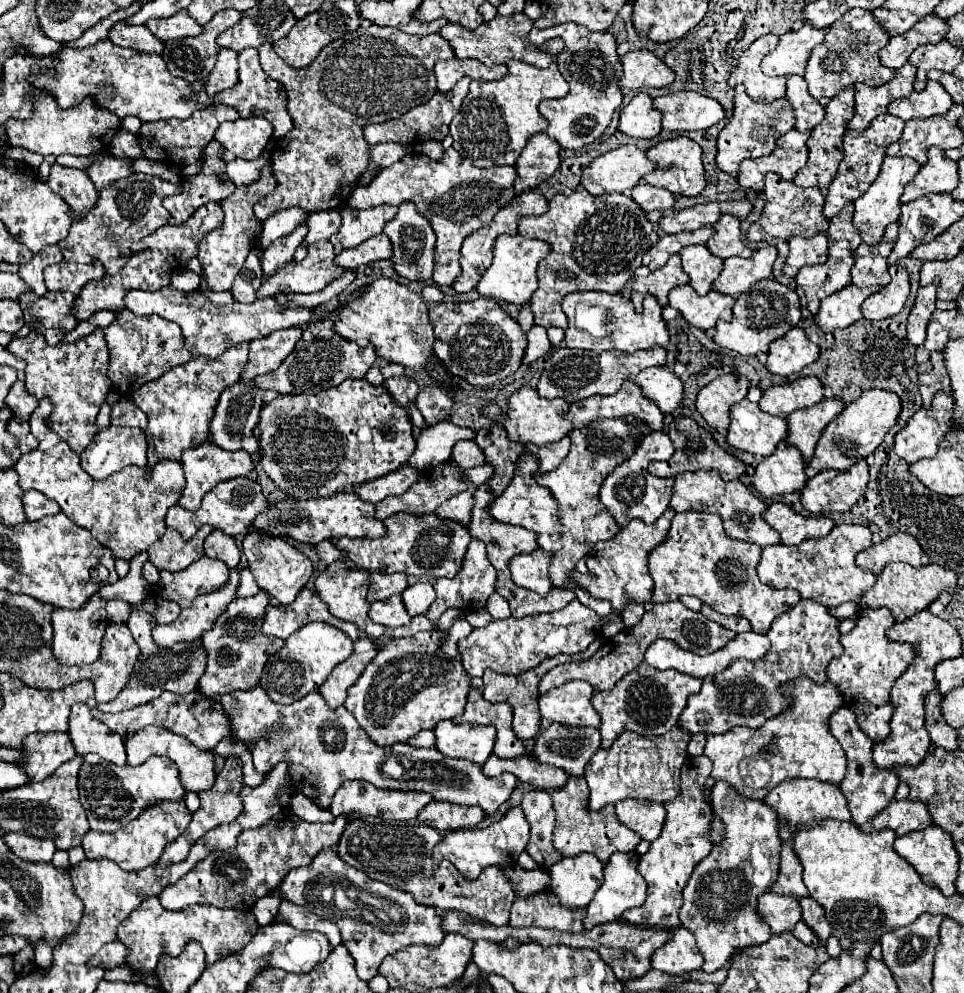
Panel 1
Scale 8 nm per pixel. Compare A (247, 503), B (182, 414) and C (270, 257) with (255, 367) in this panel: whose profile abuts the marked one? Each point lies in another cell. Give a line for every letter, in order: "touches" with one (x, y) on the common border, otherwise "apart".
A: apart
B: touches (247, 360)
C: apart

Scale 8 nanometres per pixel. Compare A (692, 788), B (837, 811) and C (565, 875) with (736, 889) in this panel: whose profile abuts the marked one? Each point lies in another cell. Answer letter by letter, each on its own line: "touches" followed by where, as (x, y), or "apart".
A: touches (686, 883)
B: touches (772, 808)
C: apart

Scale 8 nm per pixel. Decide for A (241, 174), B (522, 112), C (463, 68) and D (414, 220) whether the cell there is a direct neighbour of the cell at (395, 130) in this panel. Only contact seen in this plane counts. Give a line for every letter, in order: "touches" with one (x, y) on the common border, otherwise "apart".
A: apart
B: touches (459, 107)
C: touches (455, 84)
D: apart

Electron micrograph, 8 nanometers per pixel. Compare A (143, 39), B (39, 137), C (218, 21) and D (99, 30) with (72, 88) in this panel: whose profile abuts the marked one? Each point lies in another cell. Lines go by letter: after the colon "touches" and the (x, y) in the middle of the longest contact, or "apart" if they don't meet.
A: touches (132, 48)
B: touches (82, 101)
C: touches (170, 71)
D: touches (88, 45)

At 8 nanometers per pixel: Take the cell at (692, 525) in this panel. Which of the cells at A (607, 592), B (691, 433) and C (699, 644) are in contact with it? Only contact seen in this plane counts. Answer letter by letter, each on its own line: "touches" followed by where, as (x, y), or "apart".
A: touches (651, 550)
B: apart
C: touches (666, 602)

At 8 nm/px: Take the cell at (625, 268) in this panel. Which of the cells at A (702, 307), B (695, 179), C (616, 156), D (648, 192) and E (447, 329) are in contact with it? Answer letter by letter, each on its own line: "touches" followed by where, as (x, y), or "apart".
A: apart
B: apart
C: touches (606, 193)
D: touches (637, 203)
E: touches (525, 348)

